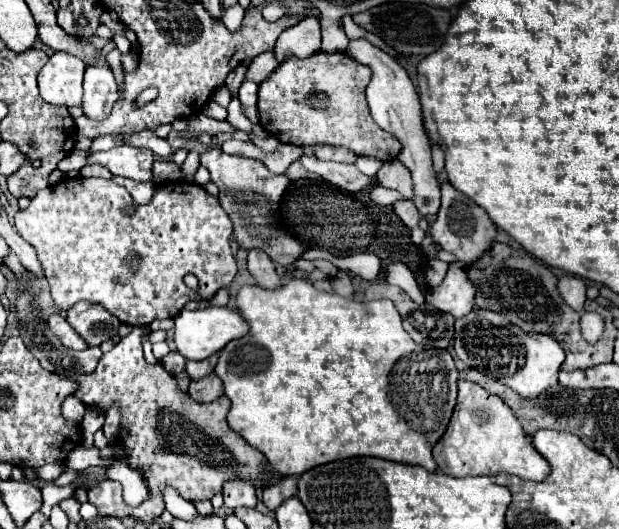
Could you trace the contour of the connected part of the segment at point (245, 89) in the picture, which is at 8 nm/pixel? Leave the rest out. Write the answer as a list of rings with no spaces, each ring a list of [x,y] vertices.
[[[244,81],[242,83],[242,87],[240,87],[240,101],[242,101],[242,105],[256,105],[256,101],[258,101],[258,85],[254,83],[254,81]]]

